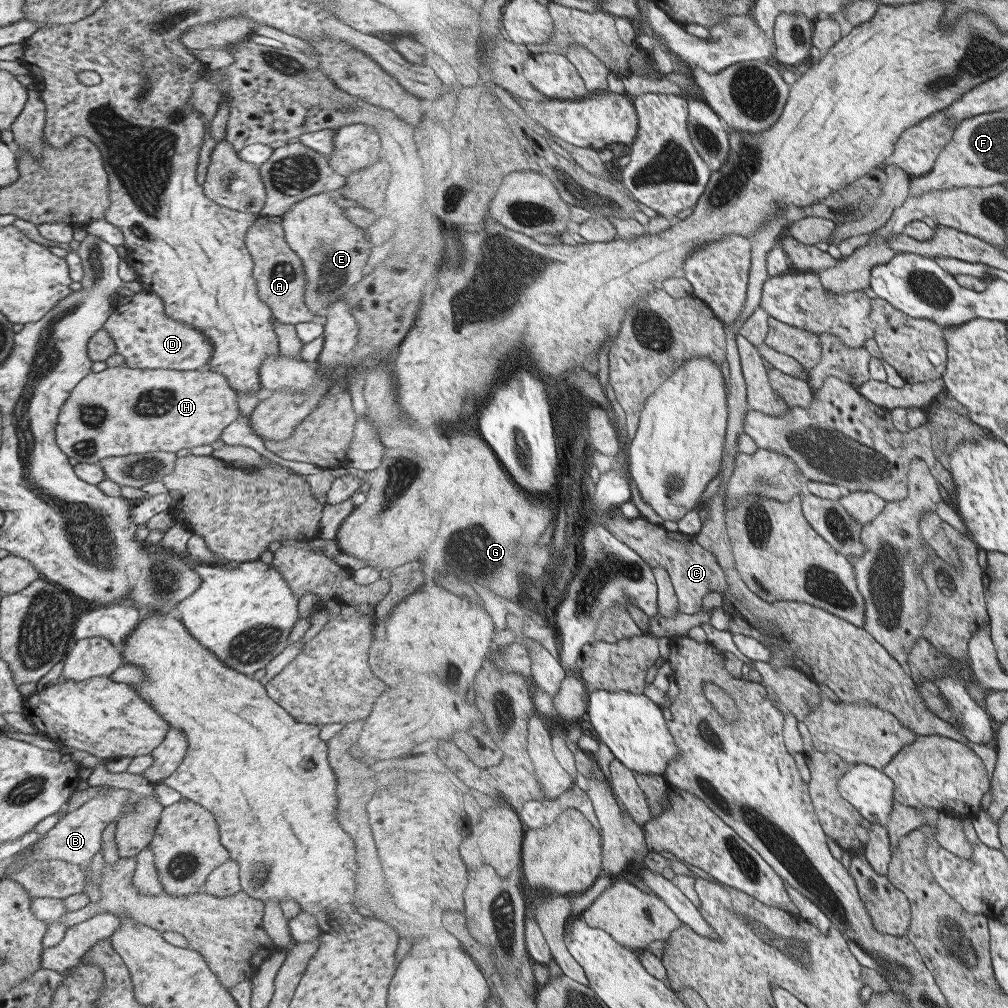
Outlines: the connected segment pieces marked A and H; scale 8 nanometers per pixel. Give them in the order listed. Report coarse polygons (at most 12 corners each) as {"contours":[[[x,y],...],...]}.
{"contours":[[[281,221],[245,232],[257,297],[274,321],[314,320]],[[106,367],[59,407],[73,464],[211,444],[227,379]]]}

